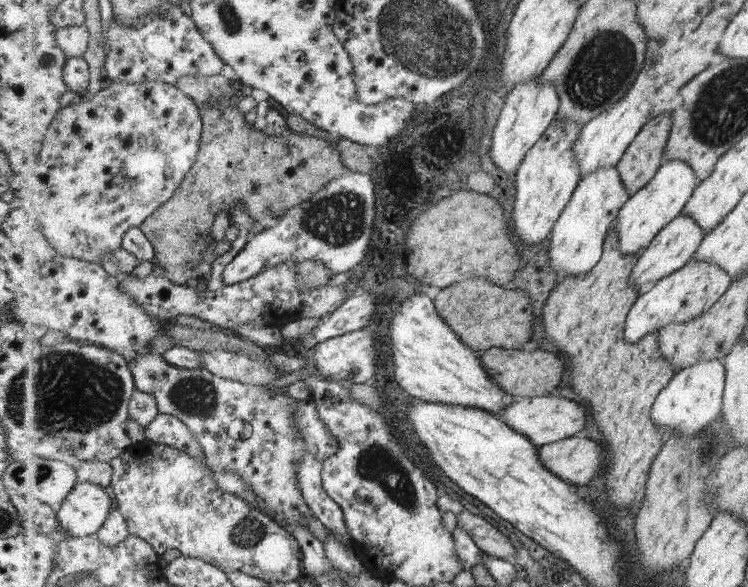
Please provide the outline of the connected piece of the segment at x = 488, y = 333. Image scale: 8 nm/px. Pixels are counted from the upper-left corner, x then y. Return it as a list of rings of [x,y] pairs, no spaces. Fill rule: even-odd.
[[[476,278],[441,290],[434,302],[445,322],[479,354],[492,348],[515,350],[532,345],[533,304],[521,290],[513,290],[511,286],[503,288],[489,278]]]

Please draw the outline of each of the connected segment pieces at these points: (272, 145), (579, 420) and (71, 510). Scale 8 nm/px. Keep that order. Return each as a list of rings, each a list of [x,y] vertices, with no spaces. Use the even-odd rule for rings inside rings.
[[[234,92],[215,96],[201,108],[204,137],[201,140],[197,164],[189,170],[188,177],[183,186],[177,190],[177,194],[140,226],[154,244],[155,263],[167,273],[179,270],[183,266],[186,266],[189,272],[204,259],[206,252],[215,244],[215,240],[211,237],[211,226],[217,212],[225,212],[230,218],[235,208],[243,207],[251,213],[253,220],[269,216],[280,218],[287,214],[288,210],[303,204],[313,194],[317,194],[333,180],[341,178],[348,172],[339,158],[337,147],[331,144],[329,139],[301,135],[289,129],[281,136],[266,134],[265,130],[257,130],[254,124],[245,122],[245,114],[237,108],[238,103],[239,98]]]
[[[541,396],[518,398],[508,409],[503,410],[500,416],[513,430],[525,435],[534,442],[538,448],[572,437],[587,424],[583,416],[583,407],[575,400],[570,400],[561,396]]]
[[[77,483],[56,512],[60,529],[71,537],[95,535],[103,528],[113,510],[113,498],[104,486]]]

